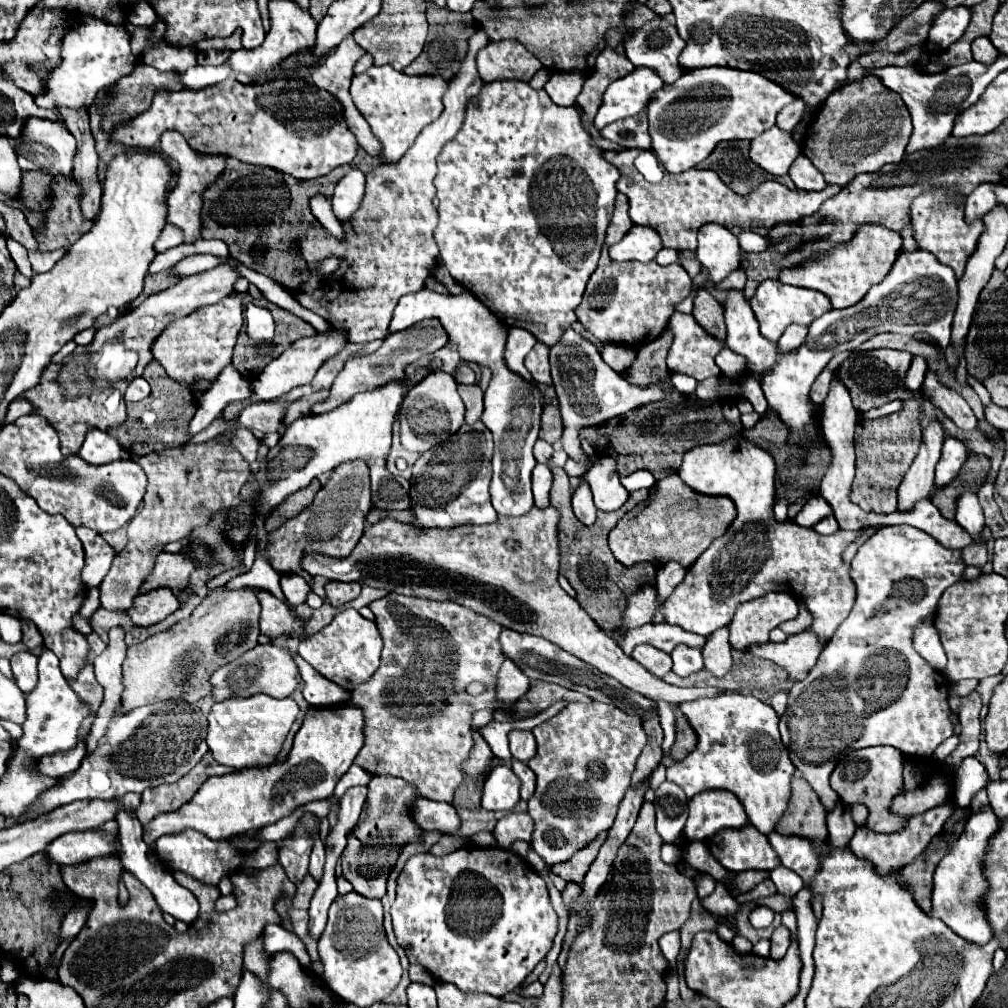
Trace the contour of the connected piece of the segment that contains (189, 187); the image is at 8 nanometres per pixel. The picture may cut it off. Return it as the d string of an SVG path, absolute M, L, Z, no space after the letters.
M167 131L161 135L159 147L165 155L169 155L175 163L175 167L179 169L179 179L177 179L177 187L169 193L167 205L169 205L169 213L167 213L167 221L177 225L183 231L185 241L183 243L195 243L201 237L201 227L203 227L203 219L201 219L201 211L203 211L203 193L207 191L209 185L213 185L225 169L227 163L227 155L203 155L197 153L195 149L191 149L191 145L187 145L185 137L181 137L177 131Z

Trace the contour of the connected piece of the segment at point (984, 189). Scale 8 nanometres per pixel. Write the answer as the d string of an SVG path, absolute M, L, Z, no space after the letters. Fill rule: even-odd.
M983 183L967 197L967 203L965 203L967 221L983 217L987 211L991 211L995 207L995 203L997 203L995 187L999 187L999 185L1001 183Z

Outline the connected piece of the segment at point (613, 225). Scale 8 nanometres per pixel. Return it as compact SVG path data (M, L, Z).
M617 193L617 199L615 199L615 213L613 213L613 219L607 227L607 239L605 243L607 245L613 245L617 241L621 241L621 237L633 227L633 221L629 217L629 201L627 201L627 195L623 193Z

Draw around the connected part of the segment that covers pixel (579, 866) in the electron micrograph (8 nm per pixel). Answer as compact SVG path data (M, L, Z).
M599 833L599 837L595 837L595 841L591 841L591 845L585 845L579 853L575 853L575 857L571 857L569 861L563 861L559 865L553 865L551 871L559 877L563 877L565 881L573 881L573 883L583 883L583 877L589 869L589 865L593 863L593 859L599 853L601 843L605 841L607 833Z

